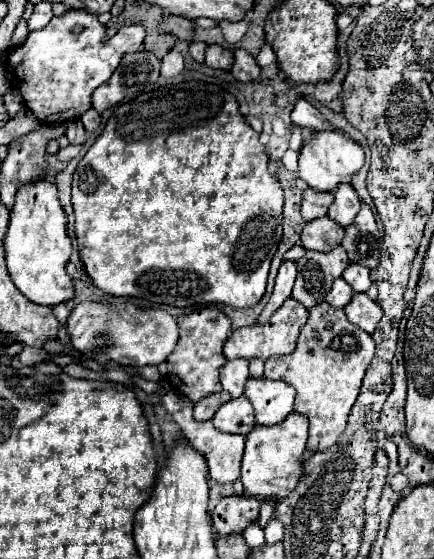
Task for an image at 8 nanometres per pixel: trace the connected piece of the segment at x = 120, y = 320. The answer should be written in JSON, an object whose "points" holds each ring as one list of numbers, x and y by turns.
{"points":[[86,300,72,310,72,316,68,318,68,334,72,344,80,352,100,364,110,358,124,366,158,366,174,350,174,344,178,340,178,326,174,316,170,316,162,308,126,312,116,310,116,306]]}

